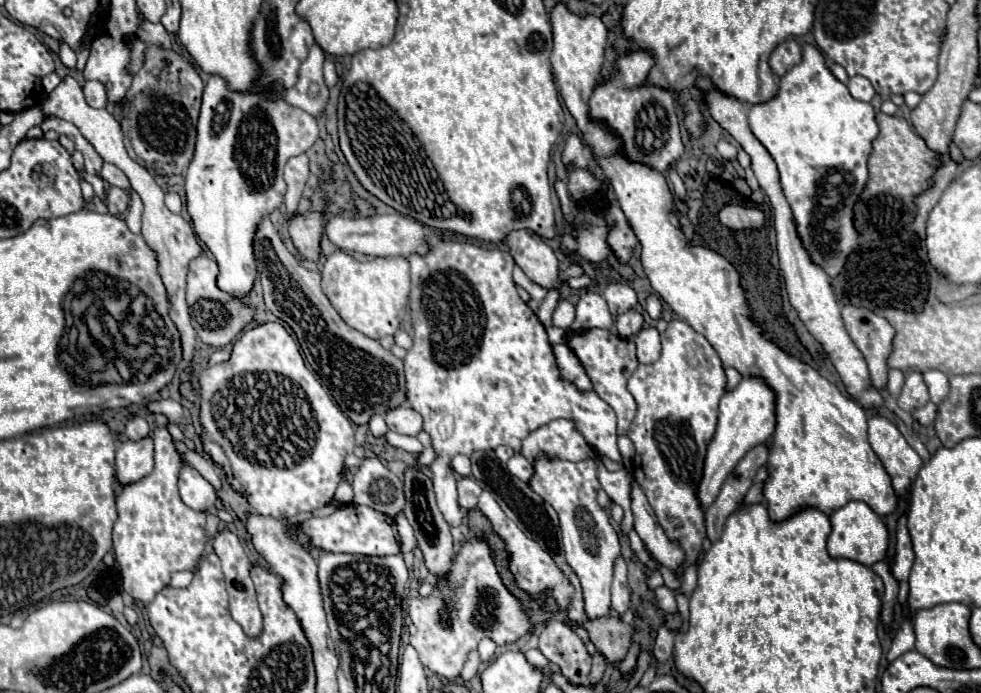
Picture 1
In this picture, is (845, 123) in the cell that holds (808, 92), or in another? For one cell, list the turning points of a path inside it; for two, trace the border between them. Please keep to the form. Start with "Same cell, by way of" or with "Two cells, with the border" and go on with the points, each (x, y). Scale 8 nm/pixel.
Same cell, by way of (819, 103), (834, 120), (847, 119)

